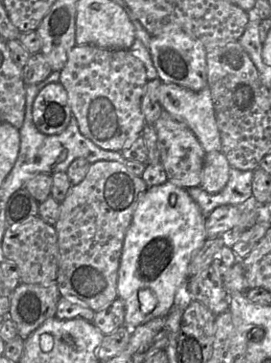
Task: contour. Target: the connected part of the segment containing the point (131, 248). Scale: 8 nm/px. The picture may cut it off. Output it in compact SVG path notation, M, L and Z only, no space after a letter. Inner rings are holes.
M170 181L147 189L126 231L118 270L117 291L125 305L124 326L137 327L169 314L178 288L187 282L189 263L208 239L206 217L187 190Z

